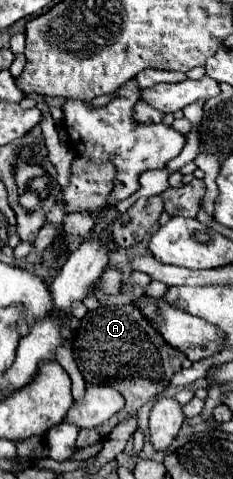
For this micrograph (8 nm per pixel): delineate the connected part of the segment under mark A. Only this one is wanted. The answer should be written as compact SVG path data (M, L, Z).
M134 304L100 306L98 310L88 312L74 330L72 354L86 384L110 386L118 390L126 400L126 406L118 414L114 414L110 422L104 422L102 426L96 428L80 430L76 442L78 450L106 440L106 436L118 422L136 414L148 400L162 394L170 378L174 376L174 358L176 358L176 372L182 368L182 360L186 358L180 350L164 342L164 338L150 326L150 322L140 314L140 310Z

